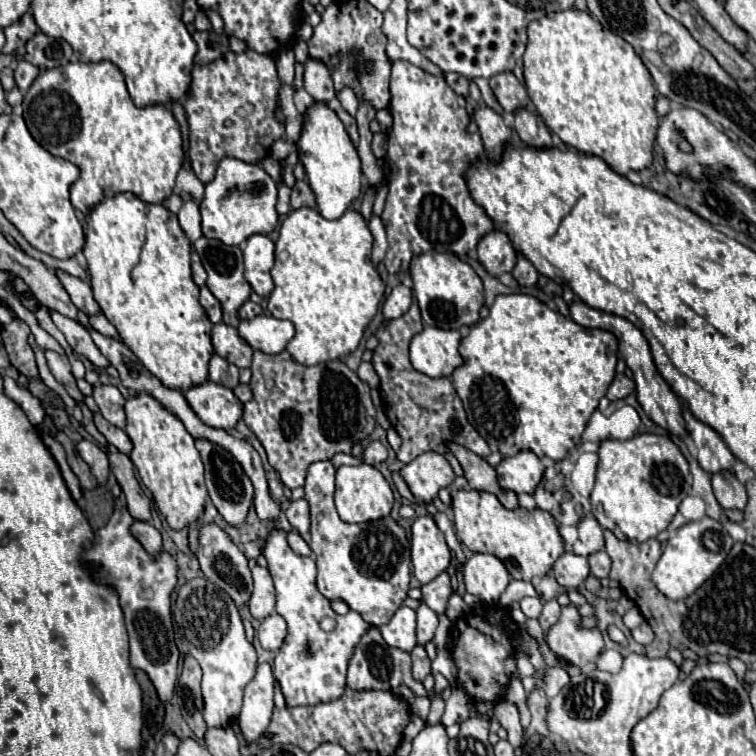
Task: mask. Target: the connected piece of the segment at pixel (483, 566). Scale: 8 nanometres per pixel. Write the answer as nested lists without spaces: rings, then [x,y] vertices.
[[[474,553],[464,565],[464,587],[486,605],[496,605],[510,583],[504,563],[488,553]]]

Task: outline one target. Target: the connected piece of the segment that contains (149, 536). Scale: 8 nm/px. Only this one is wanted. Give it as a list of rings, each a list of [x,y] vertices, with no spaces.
[[[134,521],[132,527],[130,527],[132,535],[142,543],[142,547],[150,553],[150,555],[156,555],[160,549],[162,549],[162,537],[160,537],[160,531],[156,527],[152,527],[150,523],[146,521]]]

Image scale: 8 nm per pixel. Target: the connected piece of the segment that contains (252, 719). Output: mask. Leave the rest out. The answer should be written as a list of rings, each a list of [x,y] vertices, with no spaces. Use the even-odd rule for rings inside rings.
[[[260,663],[256,675],[244,689],[244,703],[240,711],[240,729],[248,743],[268,729],[274,711],[274,675],[268,663]]]

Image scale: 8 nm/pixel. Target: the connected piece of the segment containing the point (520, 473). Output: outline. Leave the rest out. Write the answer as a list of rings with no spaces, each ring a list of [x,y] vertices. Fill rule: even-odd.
[[[526,449],[512,457],[504,457],[496,467],[496,473],[504,489],[512,489],[516,493],[532,493],[538,487],[544,469],[544,463]]]

